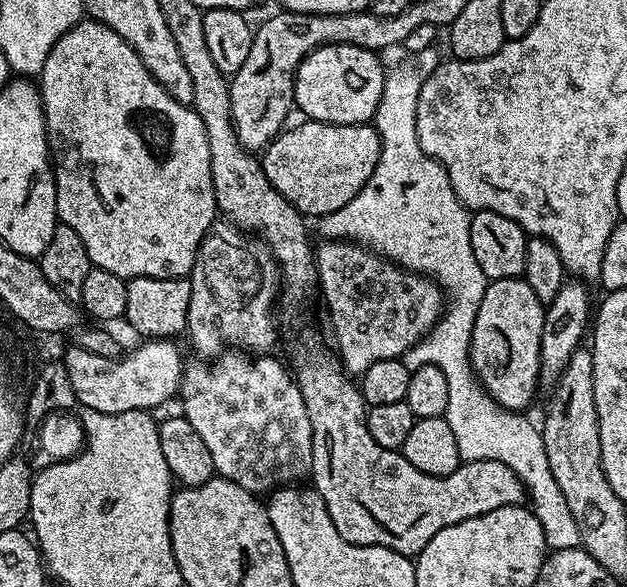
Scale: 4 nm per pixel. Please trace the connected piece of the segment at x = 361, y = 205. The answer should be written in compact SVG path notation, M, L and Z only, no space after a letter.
M437 47L425 48L419 52L407 55L406 61L399 68L390 68L386 74L384 82L384 90L380 94L380 106L376 106L376 114L373 118L374 129L378 132L378 137L382 143L380 150L380 162L376 162L376 170L372 170L372 178L368 178L368 182L364 186L364 190L360 190L360 194L356 194L356 198L352 198L352 202L348 202L348 206L340 206L340 210L332 210L332 214L321 217L317 221L318 228L323 232L326 240L348 240L351 242L361 242L371 252L377 252L379 256L385 256L394 264L400 265L401 268L407 268L409 272L419 272L421 276L426 276L434 281L439 288L442 289L444 300L444 311L437 324L426 335L425 340L421 340L417 346L411 348L406 353L404 359L407 364L417 366L419 364L431 364L432 366L440 366L440 370L444 370L444 378L448 381L448 406L446 407L446 421L448 426L452 426L452 434L456 437L456 446L460 446L460 454L463 461L467 460L495 460L496 462L504 462L504 466L508 466L508 470L512 470L518 475L518 481L521 482L525 495L528 497L529 503L532 505L532 511L536 519L540 522L540 526L544 526L544 538L546 539L546 547L550 550L559 548L577 548L581 545L580 530L576 526L576 518L572 518L572 510L568 510L568 502L564 502L564 494L560 494L560 486L556 482L556 478L552 478L552 466L548 466L548 454L544 454L544 438L541 431L530 420L525 420L525 415L512 412L508 408L501 408L497 402L486 392L478 382L477 376L474 375L474 368L470 365L470 343L472 342L472 326L476 326L476 310L480 310L480 302L484 302L484 290L487 286L487 278L484 270L480 270L480 262L476 262L476 254L472 254L472 242L470 241L470 218L471 209L460 202L460 198L452 190L452 182L448 178L448 174L444 170L444 166L439 160L433 160L428 154L424 154L424 150L420 150L420 142L416 138L416 106L418 105L418 95L420 94L420 86L434 72L440 63L439 49Z

